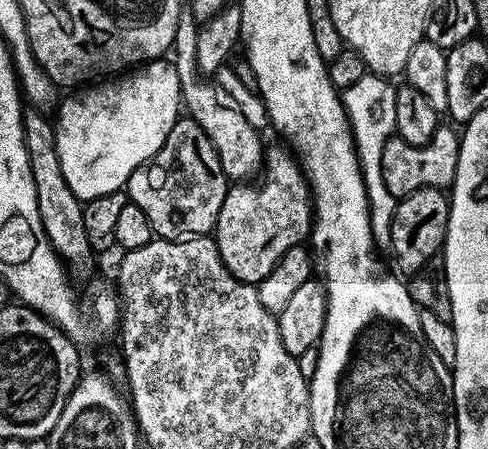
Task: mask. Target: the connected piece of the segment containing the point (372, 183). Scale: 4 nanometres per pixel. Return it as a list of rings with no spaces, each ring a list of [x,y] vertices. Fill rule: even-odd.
[[[365,73],[362,81],[350,85],[350,89],[342,93],[344,112],[348,114],[348,123],[352,127],[352,140],[356,142],[356,156],[366,185],[372,246],[380,253],[391,252],[394,209],[398,202],[390,193],[390,189],[386,189],[386,181],[382,178],[382,149],[386,149],[386,141],[393,138],[396,130],[394,121],[396,87],[388,83],[391,82],[387,78],[375,73]]]

